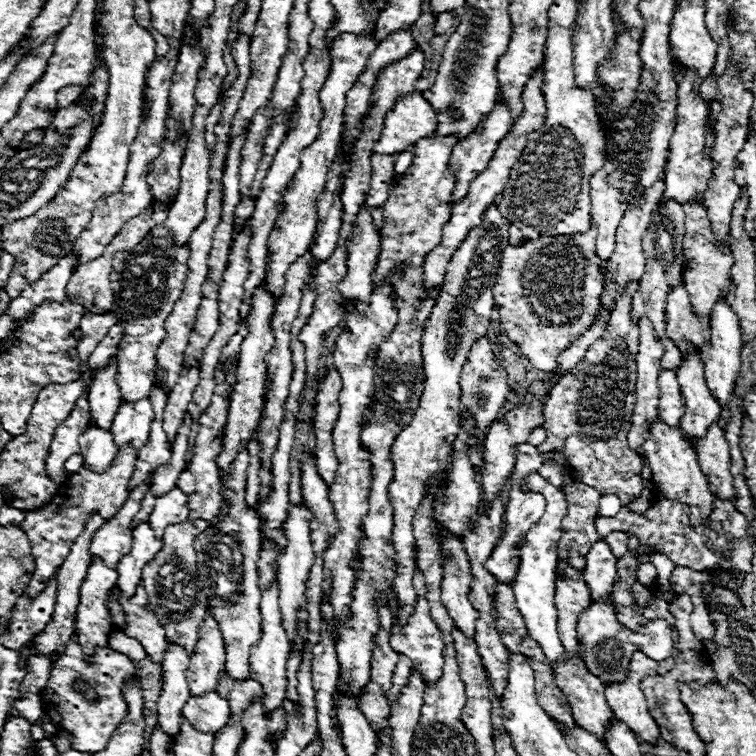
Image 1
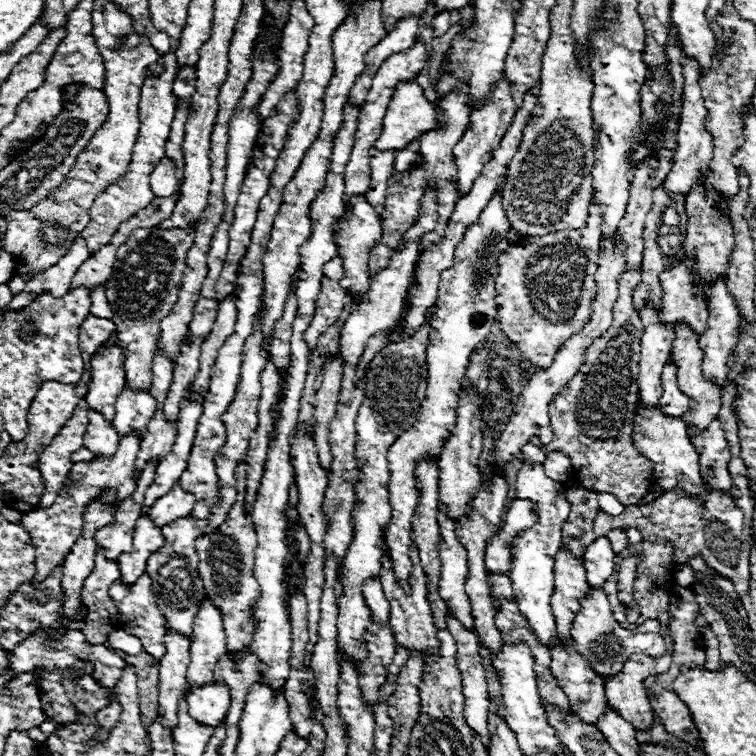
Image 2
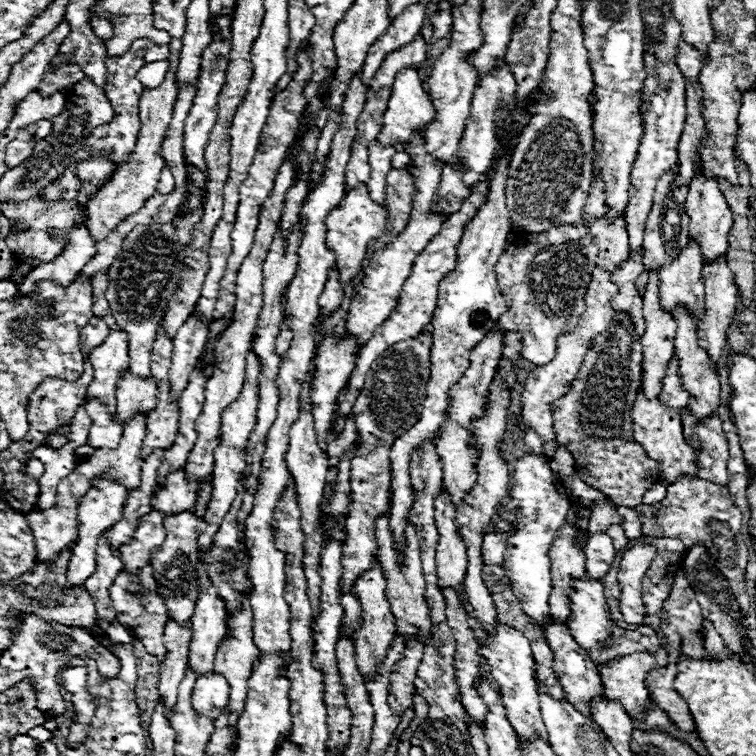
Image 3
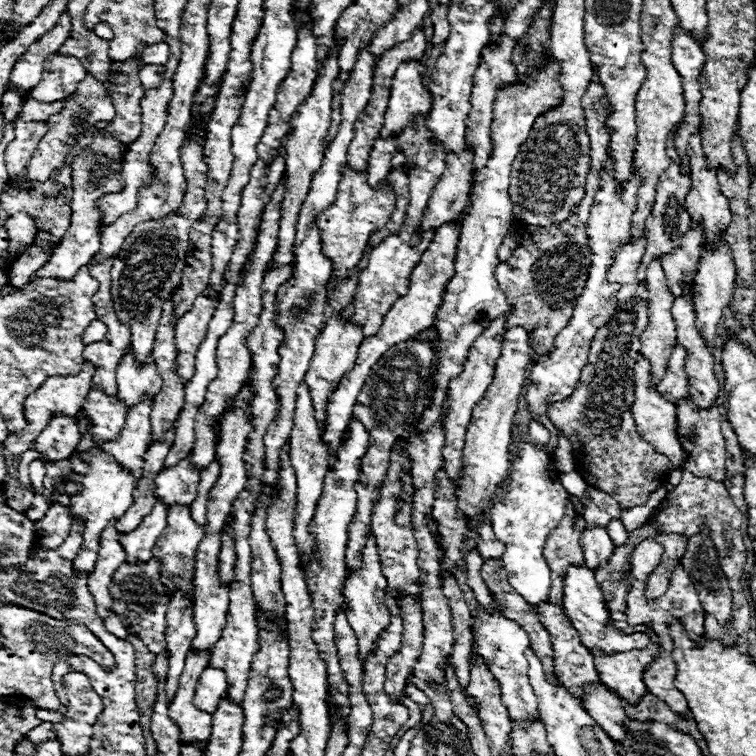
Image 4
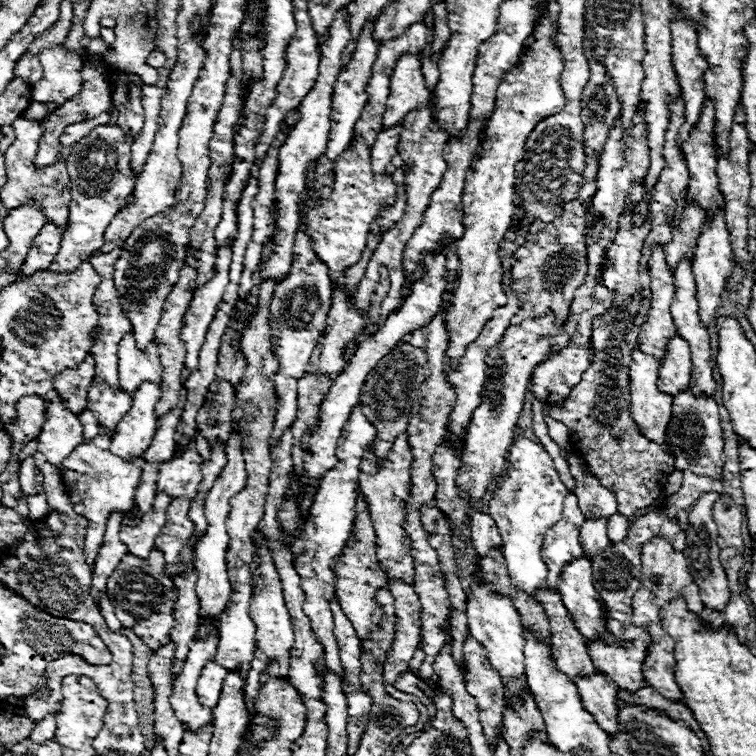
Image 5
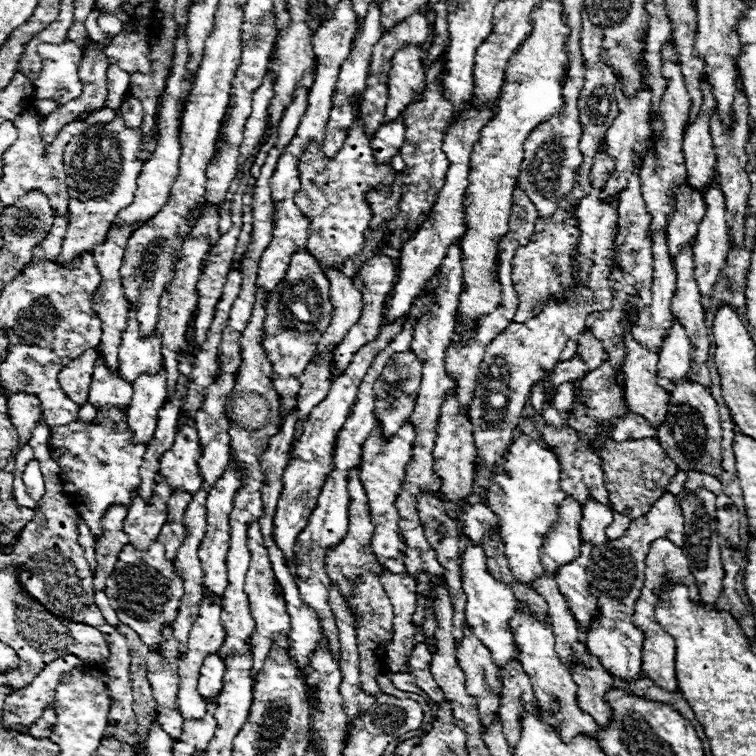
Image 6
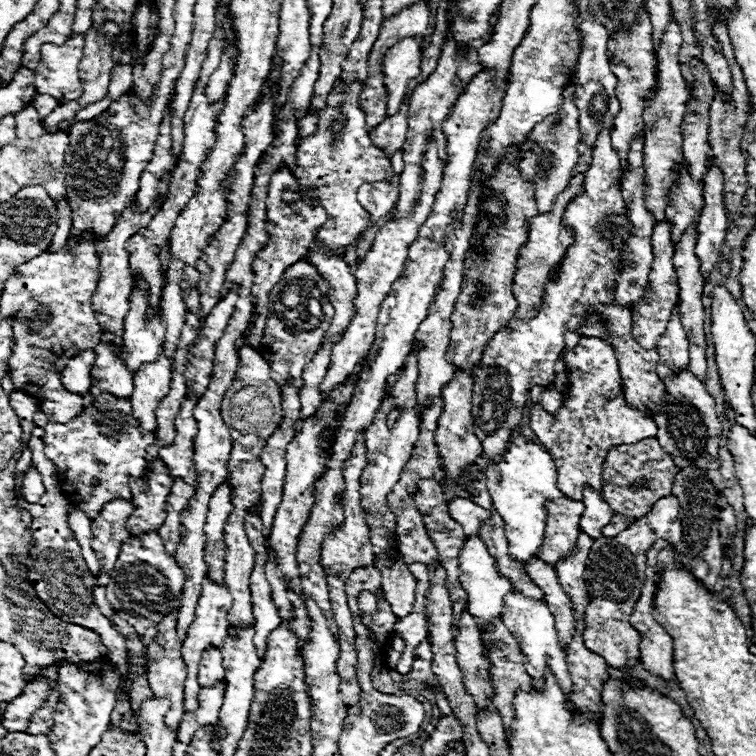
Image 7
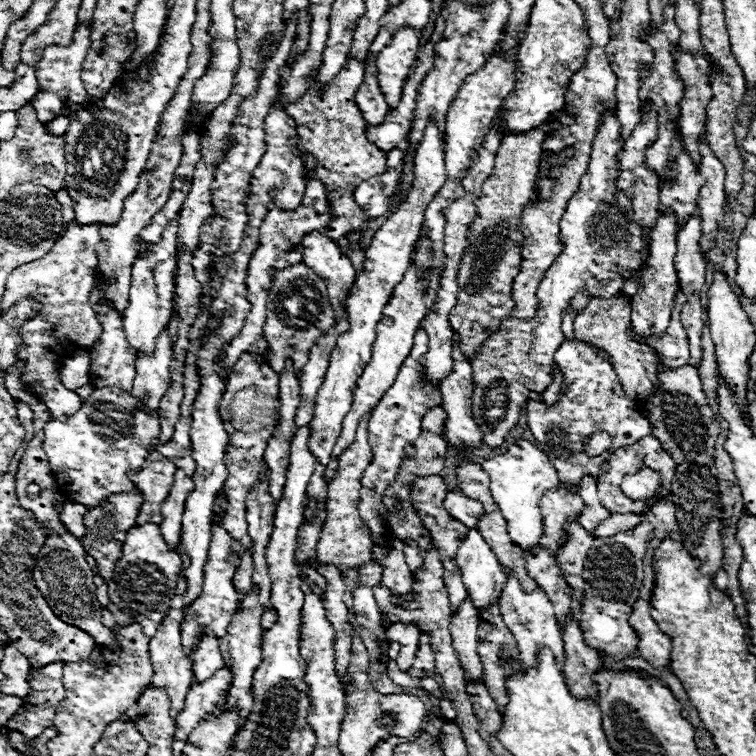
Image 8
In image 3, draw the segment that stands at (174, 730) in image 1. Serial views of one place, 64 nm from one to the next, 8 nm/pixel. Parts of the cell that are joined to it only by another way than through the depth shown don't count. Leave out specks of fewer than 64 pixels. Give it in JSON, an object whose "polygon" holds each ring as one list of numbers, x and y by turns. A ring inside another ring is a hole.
{"polygon":[[168,618,166,632,164,632,164,644,168,652,160,664,160,696,168,712,176,704,178,684,182,682,188,666,190,640,192,640,190,622,186,626,180,626,176,620]]}

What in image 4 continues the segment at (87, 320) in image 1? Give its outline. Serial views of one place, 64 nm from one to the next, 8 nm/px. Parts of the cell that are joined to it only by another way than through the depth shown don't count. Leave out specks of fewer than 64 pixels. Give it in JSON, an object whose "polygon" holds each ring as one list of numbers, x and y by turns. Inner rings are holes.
{"polygon":[[94,320,94,322,86,328,86,332,84,332,84,342,86,342,86,344,98,342,98,340,104,338,104,336,106,336,106,326,104,326,100,320]]}

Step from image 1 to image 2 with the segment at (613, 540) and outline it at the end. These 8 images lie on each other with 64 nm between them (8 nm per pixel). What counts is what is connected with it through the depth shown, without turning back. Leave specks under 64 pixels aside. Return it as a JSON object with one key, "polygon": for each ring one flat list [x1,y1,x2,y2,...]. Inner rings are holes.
{"polygon":[[614,528,614,530,610,530,610,532,606,534,606,538,612,542,612,548,614,548,616,554,620,554,620,552,628,546,628,540,626,540,626,534,624,534,622,528]]}

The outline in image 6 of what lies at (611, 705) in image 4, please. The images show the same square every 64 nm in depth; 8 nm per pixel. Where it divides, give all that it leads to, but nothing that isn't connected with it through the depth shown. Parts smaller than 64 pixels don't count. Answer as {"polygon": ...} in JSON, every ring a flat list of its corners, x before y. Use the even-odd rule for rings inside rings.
{"polygon":[[576,642,572,650,574,658,578,660,578,664,572,666,572,680,578,686,578,706,582,712,590,714,600,726,606,726,610,722,610,706,604,696,608,688,612,688,614,680,600,664,600,660,592,656,582,642]]}

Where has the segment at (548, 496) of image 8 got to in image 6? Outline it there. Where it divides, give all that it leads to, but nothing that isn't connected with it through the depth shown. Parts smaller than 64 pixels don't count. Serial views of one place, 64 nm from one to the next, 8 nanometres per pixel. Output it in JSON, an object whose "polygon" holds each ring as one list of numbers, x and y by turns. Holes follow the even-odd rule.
{"polygon":[[572,498,562,500,558,518,548,528,540,548,540,560,550,574,556,574,560,564,568,564,580,554,580,520,582,504]]}

